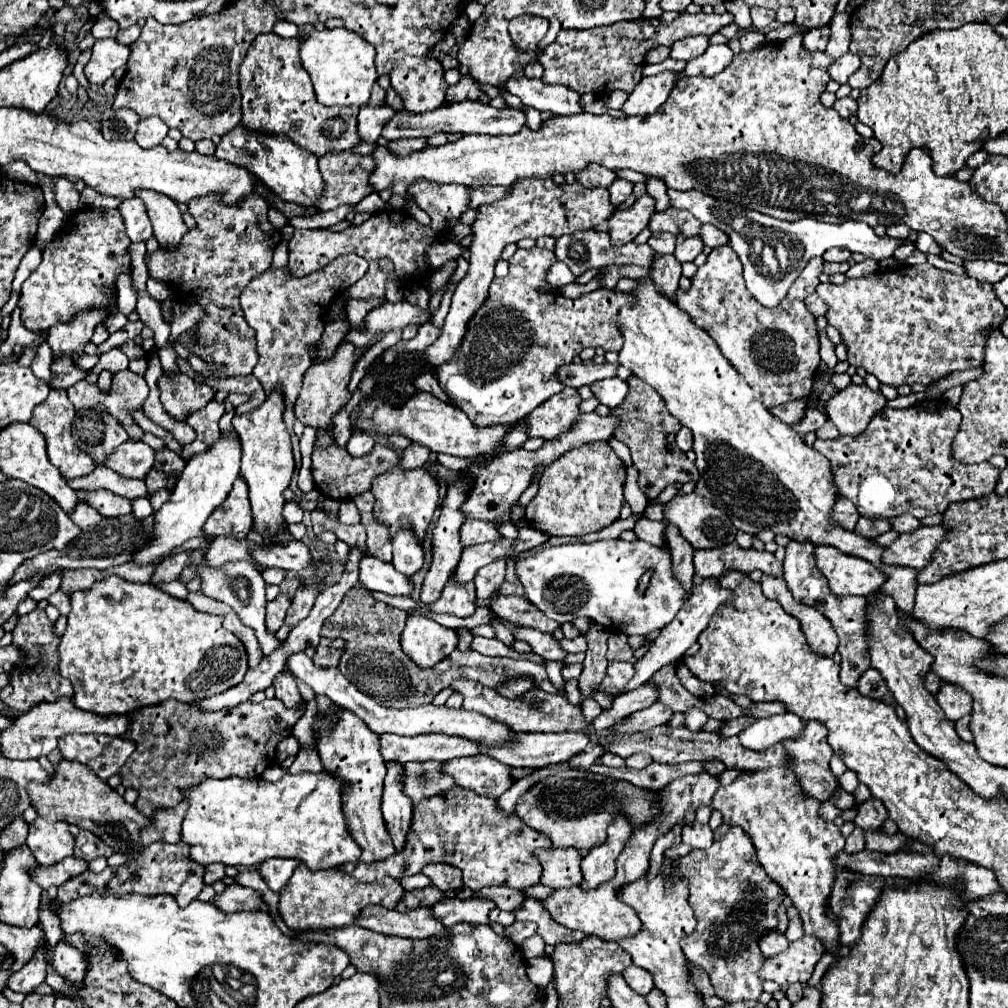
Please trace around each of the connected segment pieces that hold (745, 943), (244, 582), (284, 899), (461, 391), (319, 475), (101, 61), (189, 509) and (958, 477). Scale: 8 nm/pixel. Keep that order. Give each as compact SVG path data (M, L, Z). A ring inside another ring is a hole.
M722 824L720 828L714 830L714 844L708 850L692 850L688 856L676 860L676 872L690 882L690 906L696 916L694 932L680 940L682 952L690 962L706 970L716 990L716 996L722 998L724 1002L758 1000L764 984L764 980L758 976L758 970L764 962L764 956L758 948L758 938L778 926L774 912L782 902L784 892L756 860L752 840L738 826Z
M194 548L192 554L190 554L190 560L188 560L188 566L192 570L196 570L196 576L202 580L202 588L200 588L202 594L212 598L212 600L228 604L238 614L242 624L246 624L254 630L264 656L268 656L276 648L280 648L282 640L278 640L276 634L270 634L266 630L266 624L264 624L264 616L266 616L264 614L264 608L266 608L264 586L266 586L266 582L262 580L260 570L252 562L246 562L246 560L234 560L234 562L226 562L222 566L208 566L204 556L206 556L206 548Z
M300 864L288 884L280 890L278 912L290 930L326 930L342 928L354 924L356 916L368 904L381 904L387 909L394 909L401 900L404 889L399 881L385 876L382 883L365 884L354 876L348 876L342 868L328 868L324 872L312 872L306 864ZM388 888L393 888L388 889Z
M534 246L532 250L518 248L510 258L510 274L506 278L494 278L490 284L490 294L484 306L468 324L468 334L462 346L456 350L454 358L448 364L442 364L438 374L440 388L450 396L450 400L466 412L466 416L476 426L514 426L518 420L528 416L536 406L546 402L550 396L558 394L564 384L556 378L556 370L562 364L570 364L574 356L580 354L586 346L600 346L606 352L618 352L622 348L622 336L612 320L620 308L632 300L630 294L598 288L592 294L586 294L576 300L560 296L560 290L550 288L544 282L546 270L556 262L554 252Z
M336 440L326 446L326 448L320 448L320 446L314 446L314 452L312 452L312 478L316 482L316 488L320 490L322 496L326 498L332 498L332 500L350 500L352 496L358 496L366 490L370 490L370 484L372 480L378 476L378 474L384 474L386 470L394 468L398 464L400 456L396 454L396 450L390 446L384 446L376 444L372 451L362 458L352 458L348 456L346 448L338 446Z
M114 38L96 40L92 46L92 58L84 66L84 76L90 84L102 86L120 66L126 64L130 54L130 48L124 44L118 44Z
M220 432L220 438L206 452L198 452L196 456L192 456L186 462L186 468L184 468L176 488L172 490L168 504L164 504L158 512L154 512L156 524L150 534L150 542L140 552L134 554L132 562L150 564L154 558L168 554L176 546L182 546L186 540L200 536L204 522L208 520L212 510L224 502L234 480L238 478L240 456L242 456L240 442L232 434L226 434L226 432Z
M932 398L906 410L884 408L860 436L816 440L814 448L830 460L838 496L854 502L860 516L894 518L908 512L924 518L942 514L952 502L988 496L998 482L1000 470L990 462L960 464L952 456L952 440L958 430L960 412L944 398Z

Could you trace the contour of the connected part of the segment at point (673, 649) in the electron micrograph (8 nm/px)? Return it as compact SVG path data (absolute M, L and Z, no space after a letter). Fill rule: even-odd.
M712 578L712 580L704 580L700 586L694 586L692 596L688 598L688 604L684 604L684 608L680 608L680 612L676 614L676 618L672 620L672 624L668 624L668 626L664 626L664 628L660 630L660 636L650 644L648 652L634 664L636 676L632 678L632 684L628 684L628 690L624 690L624 692L630 692L630 690L642 686L642 684L644 684L646 680L650 680L664 664L670 664L670 662L680 660L680 658L684 656L684 652L696 642L698 634L708 626L708 622L710 622L712 614L718 610L718 606L720 606L722 602L726 602L728 598L732 598L732 592L720 588L716 582L718 582L718 580Z

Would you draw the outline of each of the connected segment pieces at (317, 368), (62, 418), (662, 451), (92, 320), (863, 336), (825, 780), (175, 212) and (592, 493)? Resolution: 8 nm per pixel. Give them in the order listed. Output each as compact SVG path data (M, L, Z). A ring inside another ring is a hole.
M341 343L336 349L336 354L332 360L318 362L312 364L304 376L304 386L300 390L300 396L294 404L294 412L296 418L306 424L312 426L316 430L328 430L332 432L334 424L332 424L332 416L338 414L350 400L350 392L348 392L348 382L352 376L352 354L354 354L355 347L350 343Z
M50 390L48 400L44 400L44 404L38 404L38 408L34 410L32 420L30 420L30 426L34 426L46 438L48 458L62 472L64 478L86 476L96 468L94 460L76 446L76 442L74 442L74 438L70 434L72 420L74 420L74 408L72 408L72 404L70 404L70 400L66 396L66 390Z
M630 376L626 382L630 388L628 396L624 398L624 404L620 404L620 408L610 408L610 415L620 418L614 438L630 448L632 466L640 474L640 490L646 494L648 500L654 500L668 484L686 484L690 480L698 480L696 464L690 462L680 448L676 448L674 436L680 428L680 422L668 412L664 400L654 388L650 388L636 376Z
M92 308L92 312L80 312L80 316L72 316L68 324L56 324L56 328L48 330L48 344L52 346L54 356L74 354L84 350L90 342L94 328L108 316L104 308Z
M898 266L894 270L880 270L862 278L846 280L844 284L818 284L816 294L828 304L828 324L842 332L842 342L848 346L848 362L864 366L880 382L890 386L912 386L914 382L932 384L948 372L976 368L984 362L984 344L990 328L998 328L1006 318L1004 304L996 300L992 284L972 278L954 276L934 266Z
M812 720L810 724L806 724L806 728L804 728L804 732L800 732L800 736L794 736L792 740L784 740L782 744L784 744L788 756L792 756L790 770L794 772L796 780L800 780L804 796L812 796L814 800L820 800L820 802L830 800L836 786L838 786L838 780L832 776L832 772L828 768L828 762L832 758L832 748L826 742L824 724Z
M136 192L136 198L144 202L158 244L168 250L176 248L182 236L188 232L176 202L168 200L168 196L160 196L158 192Z
M590 442L584 444L582 448L570 450L548 468L548 474L542 474L542 486L536 498L532 498L530 504L526 506L526 522L552 536L584 536L588 532L598 532L620 516L620 508L624 502L622 494L624 480L626 480L626 466L622 464L622 460L616 456L616 452L608 442Z

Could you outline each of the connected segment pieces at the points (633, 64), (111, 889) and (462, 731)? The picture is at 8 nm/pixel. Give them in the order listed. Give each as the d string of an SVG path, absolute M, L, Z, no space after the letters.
M726 12L722 16L718 14L680 14L676 20L670 24L664 24L658 18L640 18L636 22L616 22L612 26L602 26L602 28L590 28L590 30L562 30L556 38L554 44L548 44L544 50L538 52L538 62L544 66L542 80L544 84L562 84L566 88L572 88L576 92L588 94L588 92L602 92L602 90L622 90L622 92L632 92L634 86L642 78L642 68L644 68L644 52L652 50L656 46L672 46L676 40L686 38L686 36L710 36L718 32L722 26L732 24L734 18Z
M154 842L148 848L140 850L140 864L128 864L126 862L124 866L118 866L118 868L106 866L100 874L86 870L80 876L68 880L68 884L62 884L58 888L56 900L60 900L60 904L68 904L80 896L90 896L94 892L98 892L100 896L118 896L118 894L132 894L132 892L142 894L142 896L170 894L176 898L180 908L184 908L204 888L202 876L204 876L204 866L200 866L188 858L188 846L186 844L182 844L182 842L176 842L176 844Z
M296 652L294 656L288 656L288 664L286 668L302 682L306 682L316 694L324 694L328 696L336 706L350 710L352 714L356 714L360 720L364 720L364 724L368 724L368 728L374 734L400 734L400 736L416 736L416 734L430 734L430 732L442 732L448 736L462 736L468 740L474 740L478 744L484 746L492 746L492 744L504 744L510 736L512 730L500 722L492 722L486 716L478 714L478 712L470 712L464 708L452 710L446 706L420 706L420 708L404 708L404 710L396 710L396 708L384 708L382 704L378 704L376 700L372 700L370 696L362 694L352 682L348 682L342 672L338 668L316 668L312 664L312 660L304 654L304 652Z

